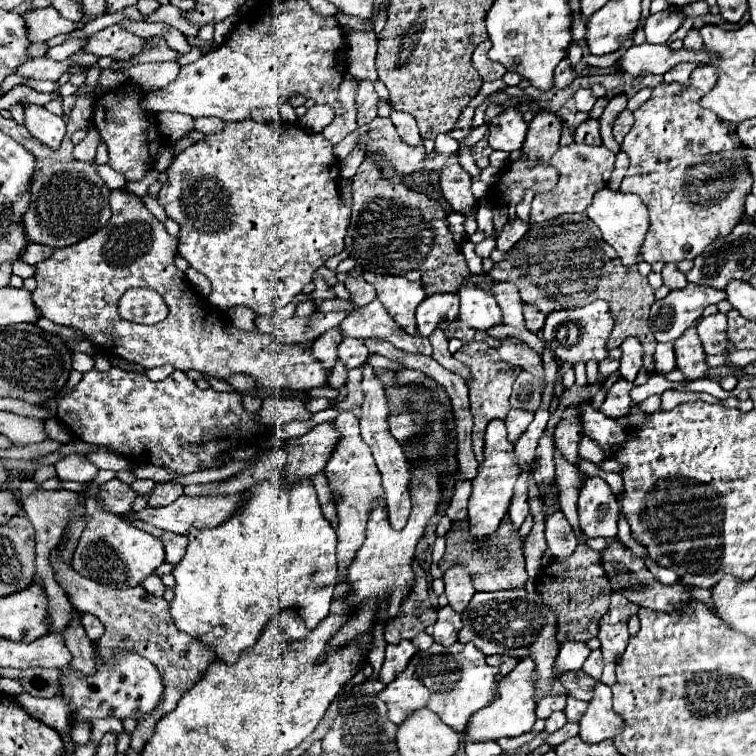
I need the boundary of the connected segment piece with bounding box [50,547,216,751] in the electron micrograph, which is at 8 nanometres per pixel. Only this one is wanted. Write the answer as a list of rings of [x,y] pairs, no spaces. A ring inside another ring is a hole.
[[[56,547],[50,553],[50,565],[54,569],[54,577],[56,577],[58,585],[68,595],[70,605],[74,609],[84,611],[84,613],[96,615],[104,623],[106,633],[102,635],[102,639],[96,641],[96,647],[100,647],[98,655],[104,661],[112,657],[110,651],[116,651],[116,649],[118,651],[132,651],[132,653],[138,653],[138,655],[146,657],[148,661],[152,661],[162,675],[164,691],[162,691],[162,697],[160,697],[156,709],[148,717],[140,719],[134,733],[132,733],[130,747],[136,751],[142,751],[144,745],[150,741],[150,735],[154,733],[156,723],[164,715],[168,715],[170,711],[176,709],[180,697],[202,679],[204,671],[208,669],[212,659],[216,659],[216,655],[212,653],[212,647],[200,647],[200,643],[196,643],[194,639],[190,639],[182,631],[174,629],[172,615],[170,615],[170,603],[166,599],[154,597],[154,595],[146,593],[142,587],[114,589],[114,587],[94,583],[92,579],[78,575],[68,563],[64,563]]]

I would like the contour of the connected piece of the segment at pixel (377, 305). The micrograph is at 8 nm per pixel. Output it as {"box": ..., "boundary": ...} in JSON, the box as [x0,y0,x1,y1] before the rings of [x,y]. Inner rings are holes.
{"box":[340,299,432,355],"boundary":[[[374,299],[372,303],[364,305],[362,309],[354,311],[352,315],[348,315],[342,323],[340,323],[340,329],[342,329],[342,335],[344,337],[360,337],[360,339],[366,339],[366,337],[372,337],[376,335],[378,339],[384,339],[384,341],[390,341],[396,349],[402,349],[406,353],[418,353],[418,355],[432,355],[432,345],[426,337],[420,337],[420,335],[408,335],[404,329],[398,327],[398,323],[388,315],[388,311],[384,309],[384,305]]]}

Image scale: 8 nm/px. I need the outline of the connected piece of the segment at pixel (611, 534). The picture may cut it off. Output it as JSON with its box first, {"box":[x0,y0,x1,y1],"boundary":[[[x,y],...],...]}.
{"box":[578,477,618,539],"boundary":[[[588,477],[578,497],[580,527],[588,537],[614,539],[618,533],[618,503],[608,483],[600,477]]]}

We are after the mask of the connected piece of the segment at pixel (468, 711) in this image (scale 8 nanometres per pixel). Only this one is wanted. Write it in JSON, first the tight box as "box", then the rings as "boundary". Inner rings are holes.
{"box":[380,643,498,731],"boundary":[[[434,643],[426,653],[412,657],[408,669],[386,685],[384,691],[380,691],[380,699],[388,705],[388,715],[396,725],[400,725],[410,713],[426,707],[454,731],[464,731],[470,717],[498,697],[498,673],[498,667],[490,667],[486,657],[476,651],[472,643],[454,643],[448,653],[444,645]],[[452,663],[456,663],[456,667],[452,667]]]}

